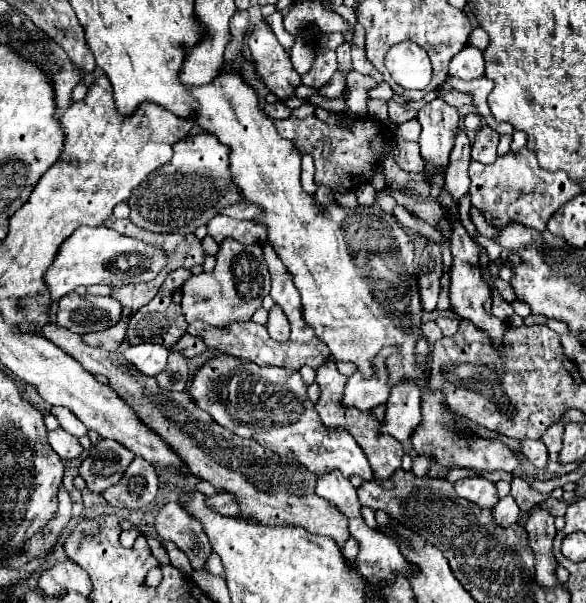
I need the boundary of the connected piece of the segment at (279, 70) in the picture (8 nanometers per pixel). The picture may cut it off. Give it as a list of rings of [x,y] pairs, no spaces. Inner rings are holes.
[[[257,22],[249,34],[249,50],[255,62],[259,80],[279,100],[293,96],[295,86],[301,84],[301,76],[295,72],[289,54],[277,42],[267,22]]]

